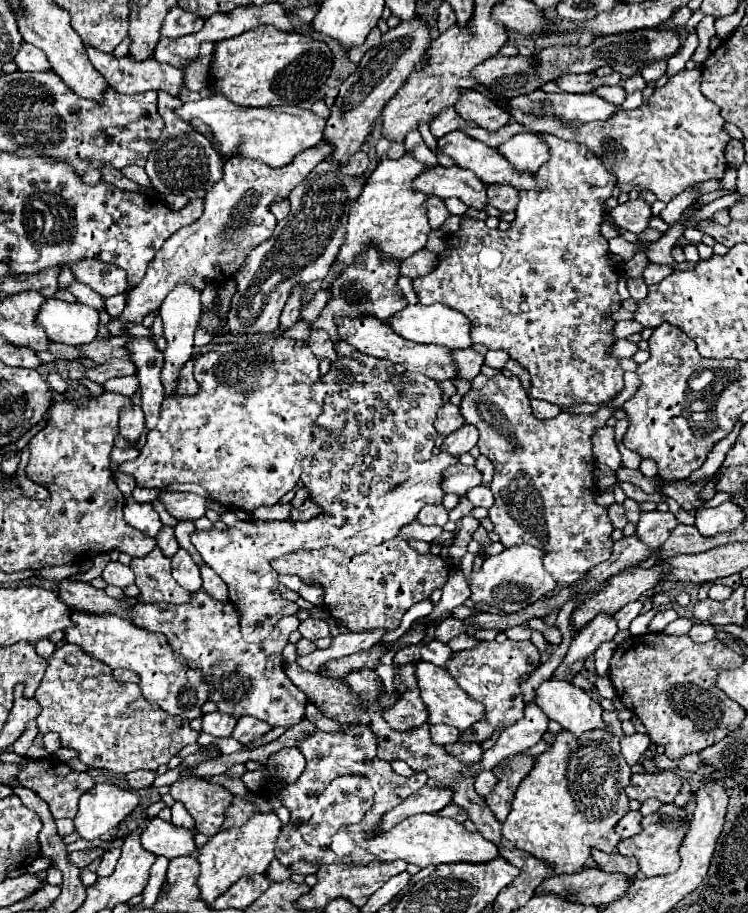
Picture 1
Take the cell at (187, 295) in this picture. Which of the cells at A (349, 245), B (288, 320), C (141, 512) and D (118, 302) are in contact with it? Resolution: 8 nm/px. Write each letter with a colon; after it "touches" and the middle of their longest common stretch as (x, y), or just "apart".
A: apart
B: apart
C: apart
D: apart

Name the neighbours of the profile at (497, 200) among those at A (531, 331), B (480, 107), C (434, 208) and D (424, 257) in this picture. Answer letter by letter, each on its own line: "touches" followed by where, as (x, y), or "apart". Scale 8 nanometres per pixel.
A: touches (518, 199)
B: apart
C: apart
D: apart

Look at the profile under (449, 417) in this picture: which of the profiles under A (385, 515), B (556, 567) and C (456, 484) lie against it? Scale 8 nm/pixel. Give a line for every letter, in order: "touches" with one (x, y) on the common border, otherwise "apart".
A: apart
B: touches (461, 414)
C: apart

